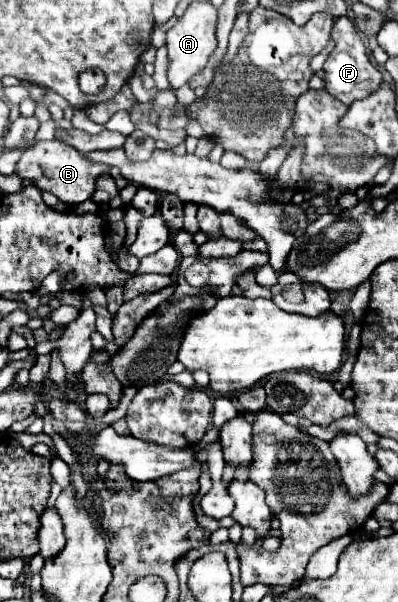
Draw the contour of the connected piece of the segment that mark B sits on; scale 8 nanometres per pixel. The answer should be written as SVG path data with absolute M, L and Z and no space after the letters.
M40 140L40 142L36 142L32 148L28 148L22 154L22 158L16 164L16 174L22 180L28 180L30 184L38 186L40 190L52 192L64 204L80 204L80 202L88 200L94 194L94 188L96 188L94 182L104 172L108 172L108 166L92 164L88 158L84 158L84 154L66 146L60 140Z

